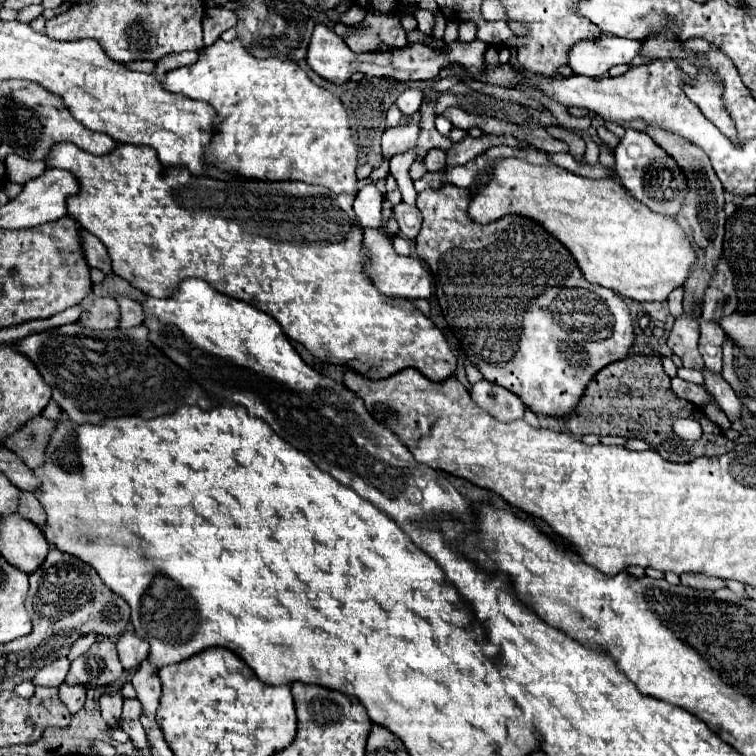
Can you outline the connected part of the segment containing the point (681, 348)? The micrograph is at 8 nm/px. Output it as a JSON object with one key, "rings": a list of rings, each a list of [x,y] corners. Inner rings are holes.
{"rings":[[[683,313],[675,319],[675,325],[667,337],[667,345],[673,349],[675,355],[683,357],[683,367],[703,367],[703,357],[699,353],[699,321],[693,313]]]}

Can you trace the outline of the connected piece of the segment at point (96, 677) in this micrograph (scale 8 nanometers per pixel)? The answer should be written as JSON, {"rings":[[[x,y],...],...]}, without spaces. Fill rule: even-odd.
{"rings":[[[99,639],[91,645],[89,653],[77,657],[71,663],[65,683],[81,685],[89,683],[91,687],[103,687],[117,681],[123,675],[123,667],[117,659],[115,643],[109,639]]]}

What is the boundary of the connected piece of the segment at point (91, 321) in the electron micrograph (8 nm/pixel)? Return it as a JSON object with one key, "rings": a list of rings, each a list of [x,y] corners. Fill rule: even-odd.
{"rings":[[[89,293],[79,303],[79,307],[83,309],[83,315],[77,321],[77,323],[81,323],[81,327],[95,327],[95,331],[117,327],[119,307],[113,297],[97,297],[97,295]]]}

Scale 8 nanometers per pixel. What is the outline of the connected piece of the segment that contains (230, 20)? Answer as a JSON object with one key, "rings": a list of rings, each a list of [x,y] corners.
{"rings":[[[209,7],[203,17],[203,37],[205,45],[211,45],[219,39],[223,31],[237,25],[237,13],[227,7]]]}

